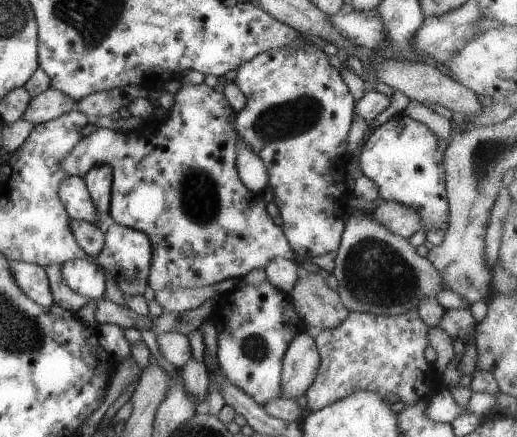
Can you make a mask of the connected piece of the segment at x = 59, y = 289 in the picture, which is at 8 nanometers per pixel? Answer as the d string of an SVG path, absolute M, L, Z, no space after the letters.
M59 264L45 266L45 273L49 280L49 289L53 296L53 308L62 307L76 314L79 308L90 302L87 296L75 293L63 281Z

